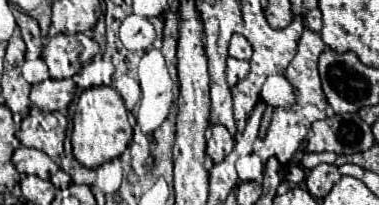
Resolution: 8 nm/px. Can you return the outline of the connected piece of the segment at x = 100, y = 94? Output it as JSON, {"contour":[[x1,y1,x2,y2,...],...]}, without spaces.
{"contour":[[92,87,86,89,76,107,76,115,72,119,72,149,74,157,80,165,88,169,96,169,98,165,112,161,124,153,124,149,132,141,132,125,128,121,128,111,124,107,122,97,114,87]]}

